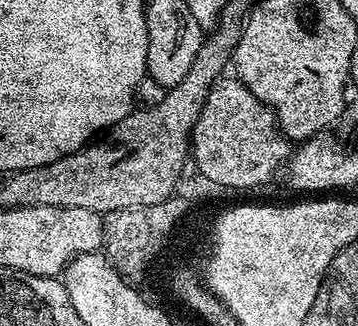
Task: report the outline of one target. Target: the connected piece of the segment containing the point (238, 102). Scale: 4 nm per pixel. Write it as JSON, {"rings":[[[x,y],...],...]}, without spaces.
{"rings":[[[223,77],[211,85],[192,136],[192,163],[198,173],[216,181],[225,189],[262,187],[277,171],[279,174],[285,168],[291,154],[291,140],[286,138],[286,134],[278,126],[278,118],[238,78]]]}

